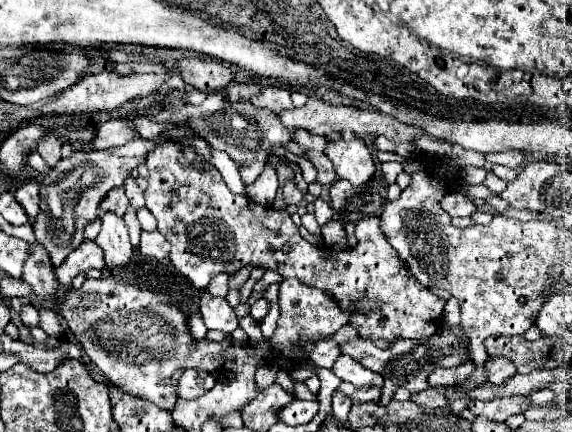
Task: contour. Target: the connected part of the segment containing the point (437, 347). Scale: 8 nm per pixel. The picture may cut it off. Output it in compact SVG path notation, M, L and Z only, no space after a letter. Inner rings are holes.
M448 328L438 330L432 338L426 338L420 344L416 344L416 340L394 342L388 350L380 350L364 338L356 338L356 340L350 340L350 342L342 342L340 344L340 354L348 354L350 358L360 362L368 370L384 374L388 380L392 380L396 386L406 388L410 394L418 394L418 392L428 388L426 378L432 372L432 368L458 366L458 364L462 364L462 360L468 360L468 350L466 350L464 342L460 338L456 338Z

